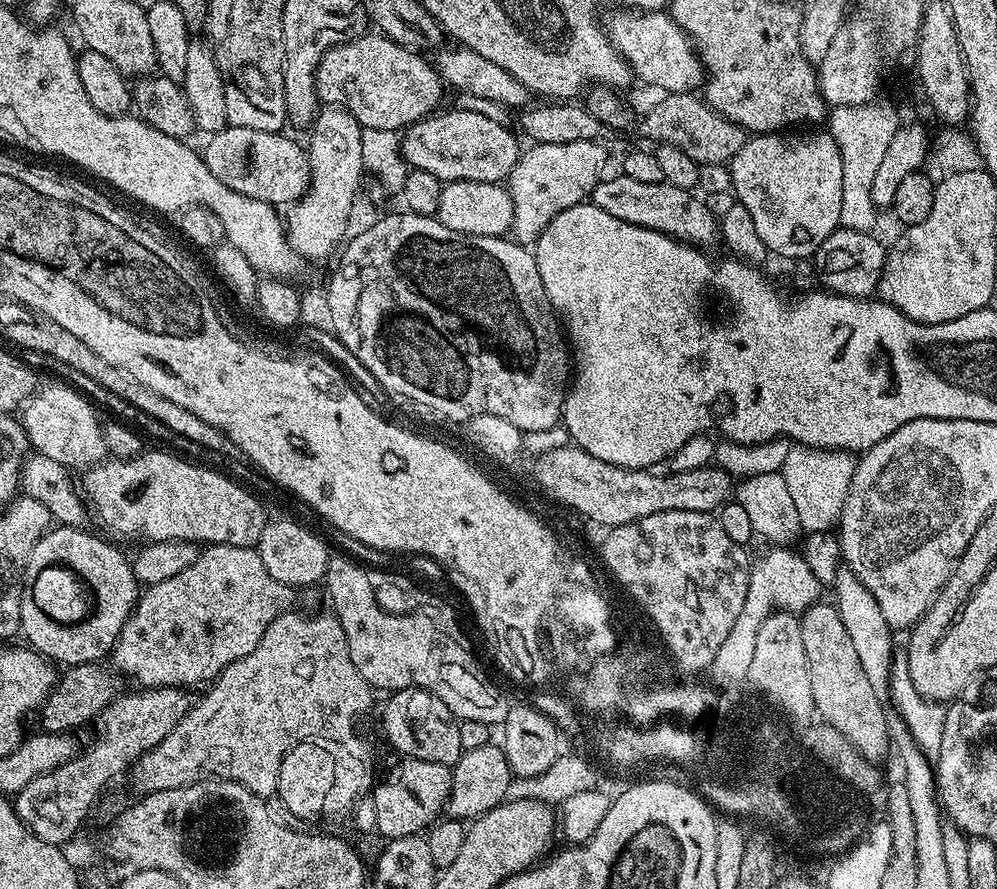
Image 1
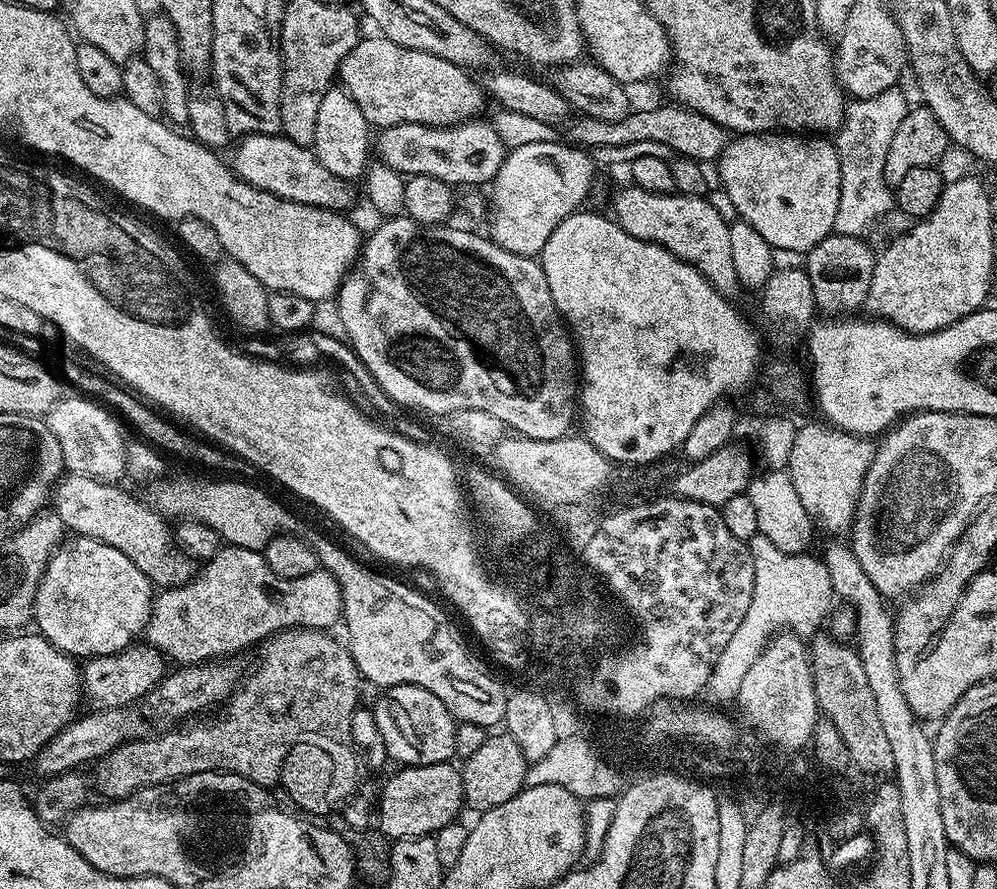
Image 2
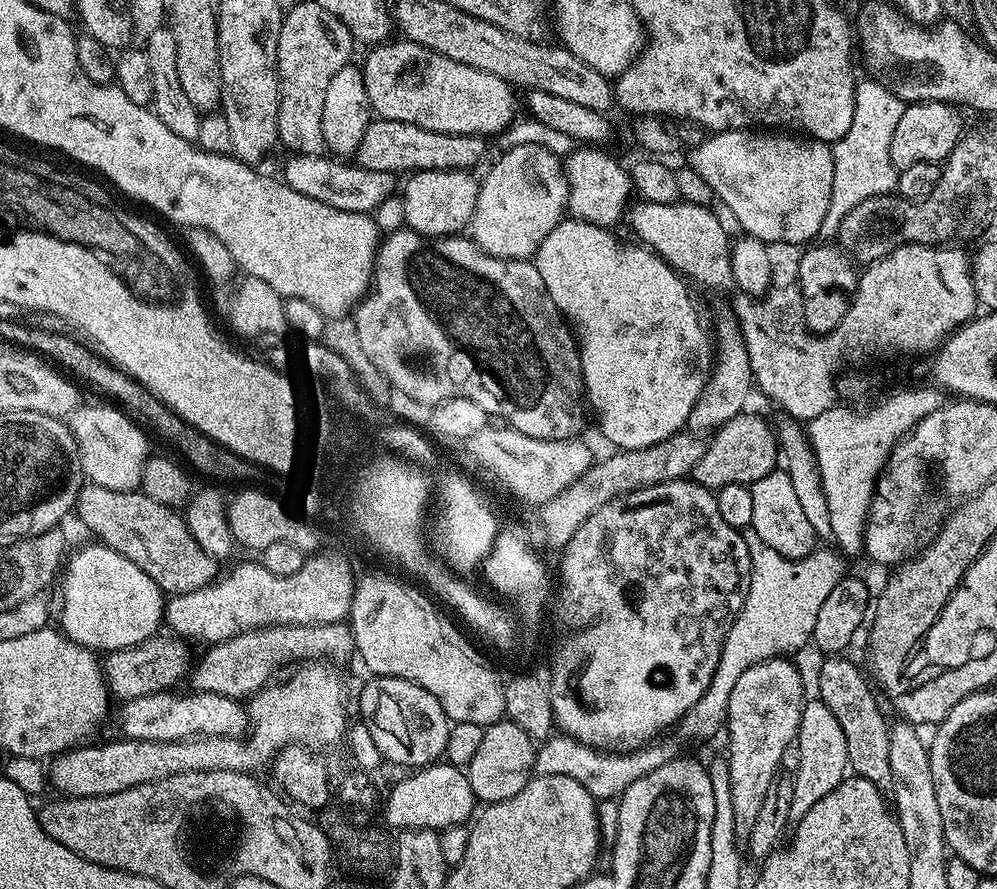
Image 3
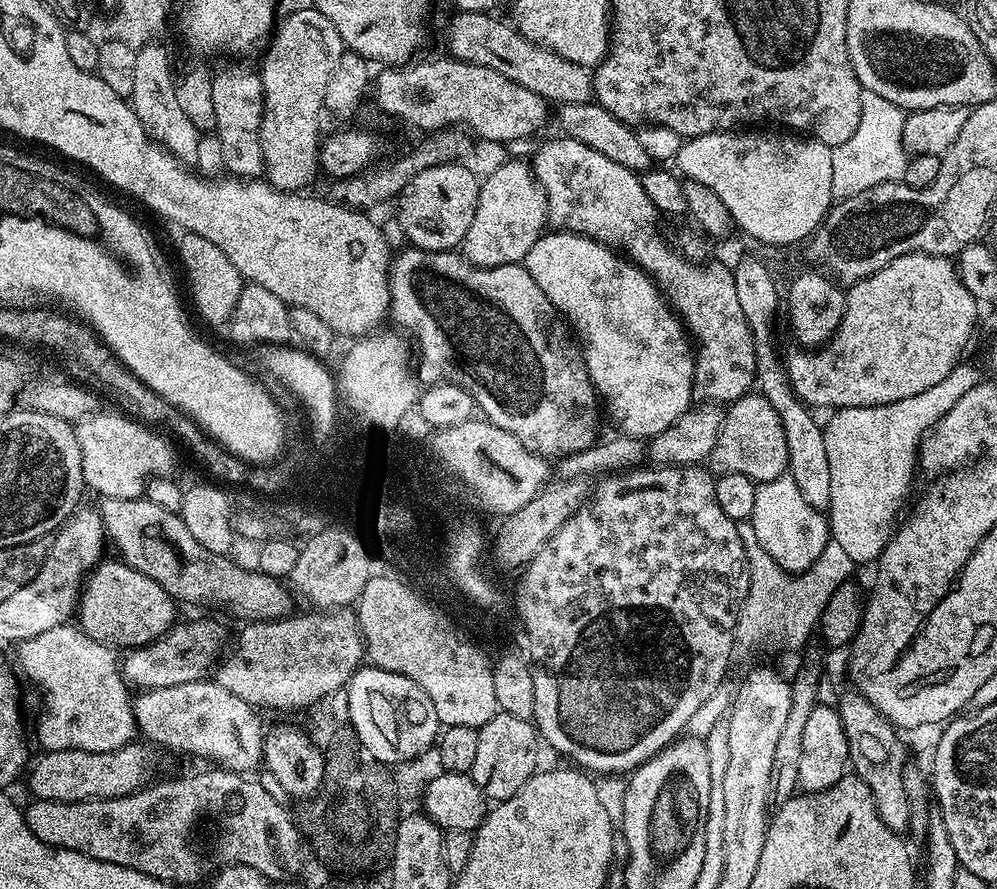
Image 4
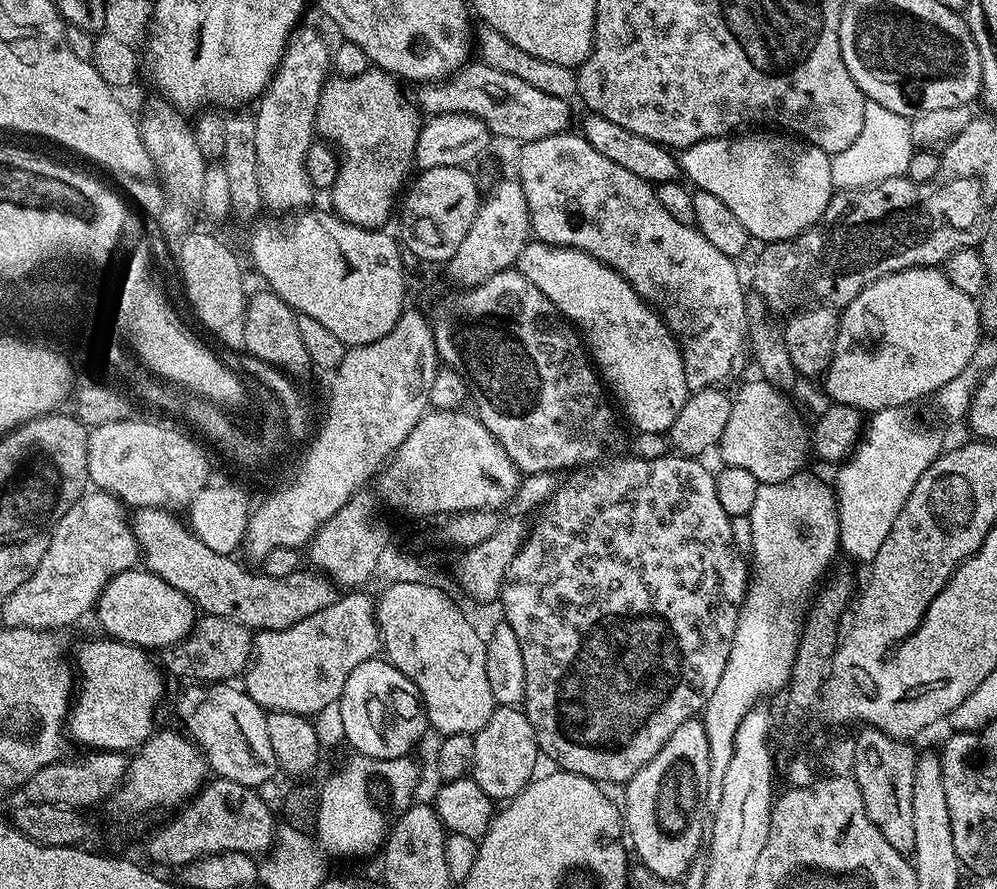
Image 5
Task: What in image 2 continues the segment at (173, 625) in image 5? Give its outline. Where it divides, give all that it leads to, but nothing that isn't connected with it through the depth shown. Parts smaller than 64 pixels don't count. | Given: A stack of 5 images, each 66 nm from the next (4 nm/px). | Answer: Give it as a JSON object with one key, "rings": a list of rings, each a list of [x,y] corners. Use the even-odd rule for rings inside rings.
{"rings":[[[73,535],[65,539],[60,547],[48,559],[46,570],[40,579],[36,591],[36,601],[32,604],[34,624],[42,635],[55,648],[62,650],[73,658],[91,658],[94,656],[109,656],[122,652],[133,643],[137,635],[143,633],[152,613],[154,585],[122,550],[114,550],[114,546],[106,546],[94,538]]]}

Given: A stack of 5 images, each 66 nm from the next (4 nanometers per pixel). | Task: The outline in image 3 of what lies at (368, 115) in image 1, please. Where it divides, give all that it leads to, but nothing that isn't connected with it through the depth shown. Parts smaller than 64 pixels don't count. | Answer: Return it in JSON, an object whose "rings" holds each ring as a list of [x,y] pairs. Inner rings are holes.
{"rings":[[[398,40],[377,44],[362,63],[364,86],[368,95],[368,107],[381,120],[410,122],[422,130],[434,130],[438,134],[458,134],[459,136],[499,137],[513,120],[517,119],[516,96],[511,84],[485,70],[454,62],[426,46],[415,44],[412,40]]]}

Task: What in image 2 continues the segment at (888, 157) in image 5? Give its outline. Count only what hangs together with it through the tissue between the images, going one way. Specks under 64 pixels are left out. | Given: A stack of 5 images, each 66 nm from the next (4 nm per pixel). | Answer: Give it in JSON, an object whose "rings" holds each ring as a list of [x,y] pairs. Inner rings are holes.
{"rings":[[[899,87],[887,88],[872,98],[853,99],[845,107],[844,121],[835,133],[834,143],[842,186],[838,194],[838,214],[834,214],[833,233],[838,236],[863,237],[888,211],[894,208],[894,192],[884,182],[886,150],[902,118],[906,118],[910,101],[900,93]]]}

